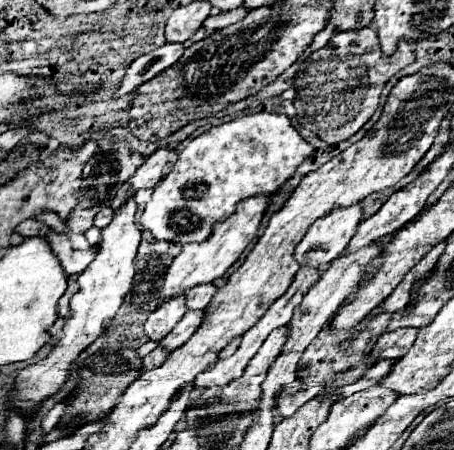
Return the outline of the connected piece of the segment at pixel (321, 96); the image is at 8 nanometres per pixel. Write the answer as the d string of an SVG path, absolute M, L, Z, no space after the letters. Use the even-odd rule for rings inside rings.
M373 26L353 32L335 32L327 48L323 46L303 60L295 74L293 88L297 96L293 104L297 108L299 124L317 134L329 146L337 146L363 128L363 124L375 114L387 80L413 60L415 54L409 42L397 46L397 52L391 58L385 58L379 50L379 40Z

